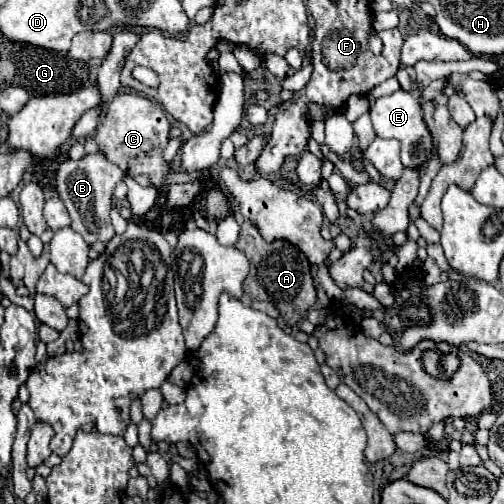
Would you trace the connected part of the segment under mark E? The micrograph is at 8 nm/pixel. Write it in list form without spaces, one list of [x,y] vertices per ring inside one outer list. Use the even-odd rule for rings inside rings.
[[[398,90],[398,92],[390,94],[390,96],[378,98],[376,104],[370,108],[370,116],[372,116],[376,136],[380,136],[380,138],[396,138],[400,142],[402,166],[404,168],[424,170],[424,166],[428,164],[428,160],[434,154],[434,142],[432,142],[430,130],[428,130],[428,126],[424,122],[420,102],[410,92]]]

